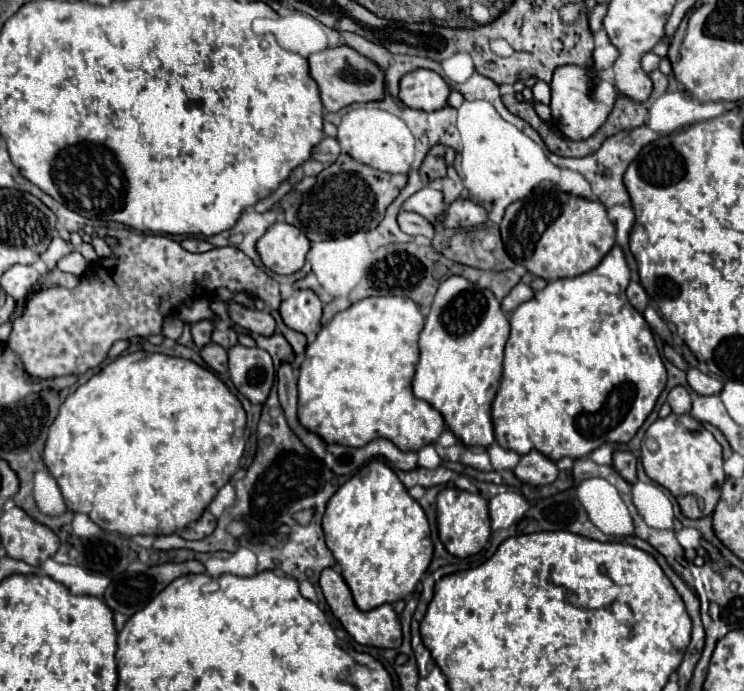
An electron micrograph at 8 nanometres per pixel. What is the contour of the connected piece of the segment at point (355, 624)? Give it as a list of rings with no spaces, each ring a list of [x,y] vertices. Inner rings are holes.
[[[326,568],[320,574],[320,588],[324,592],[324,598],[332,610],[332,614],[342,622],[342,626],[346,628],[346,632],[358,642],[358,644],[366,644],[366,646],[376,646],[376,648],[398,648],[402,644],[402,628],[398,622],[396,612],[392,610],[390,604],[382,604],[370,612],[360,612],[354,604],[354,598],[350,594],[348,584],[344,582],[344,578],[334,570],[334,568]]]

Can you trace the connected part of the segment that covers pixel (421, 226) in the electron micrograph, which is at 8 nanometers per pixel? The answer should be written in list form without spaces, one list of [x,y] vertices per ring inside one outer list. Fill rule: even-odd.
[[[400,212],[398,214],[398,224],[400,224],[400,230],[402,232],[406,232],[406,234],[410,234],[410,236],[416,236],[416,234],[424,234],[426,238],[432,238],[434,236],[434,228],[432,228],[432,224],[426,220],[426,218],[422,218],[422,216],[416,216],[416,212]]]

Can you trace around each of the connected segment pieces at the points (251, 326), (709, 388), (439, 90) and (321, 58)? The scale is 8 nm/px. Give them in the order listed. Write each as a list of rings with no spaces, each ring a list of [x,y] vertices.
[[[234,300],[228,302],[228,314],[230,314],[234,324],[238,324],[238,326],[250,330],[250,332],[270,336],[276,330],[276,322],[268,312],[262,312],[262,310],[256,310],[256,308],[246,308],[246,306],[242,306]]]
[[[698,368],[688,370],[688,384],[700,396],[714,396],[714,394],[720,394],[720,388],[724,388],[722,382],[718,382],[712,376],[700,372]]]
[[[414,70],[400,80],[398,98],[412,110],[434,112],[446,106],[450,86],[432,70]]]
[[[348,46],[326,48],[322,52],[308,56],[308,68],[310,68],[310,76],[318,84],[322,104],[328,112],[338,112],[340,108],[352,102],[370,102],[382,98],[384,74],[378,70],[376,64],[372,64],[368,58],[360,56],[356,50]]]

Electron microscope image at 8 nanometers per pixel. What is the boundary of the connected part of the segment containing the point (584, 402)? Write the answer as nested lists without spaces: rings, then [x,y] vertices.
[[[614,246],[604,260],[592,268],[586,274],[574,276],[574,278],[560,278],[554,282],[548,282],[544,290],[536,292],[528,302],[522,302],[512,314],[510,314],[510,338],[506,342],[506,350],[504,350],[504,374],[502,374],[502,382],[498,388],[498,394],[492,402],[492,424],[494,424],[494,436],[498,440],[498,444],[502,448],[514,450],[518,454],[528,454],[530,450],[538,450],[544,456],[548,456],[550,460],[560,460],[564,456],[576,460],[582,456],[588,456],[592,450],[600,448],[602,444],[626,444],[634,438],[634,434],[638,432],[638,428],[644,424],[644,420],[648,418],[648,414],[654,410],[656,400],[660,396],[660,392],[666,386],[666,368],[660,360],[652,330],[648,326],[648,322],[644,320],[644,316],[630,306],[628,298],[626,298],[626,288],[630,282],[630,270],[626,264],[626,258],[620,250],[620,246]]]

